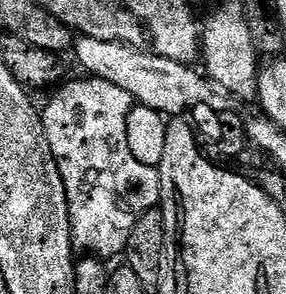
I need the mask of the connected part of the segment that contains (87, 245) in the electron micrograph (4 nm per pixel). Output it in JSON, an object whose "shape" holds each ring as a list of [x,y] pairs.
{"shape":[[[80,77],[74,83],[66,82],[64,85],[58,86],[52,92],[53,100],[41,111],[41,124],[45,130],[47,137],[47,145],[51,145],[51,153],[53,160],[57,162],[59,173],[63,177],[63,185],[65,186],[65,196],[67,197],[67,205],[69,206],[69,220],[71,221],[71,233],[73,234],[73,246],[78,252],[88,253],[90,256],[96,257],[102,261],[109,261],[112,255],[120,256],[124,252],[127,245],[127,237],[131,237],[131,229],[135,229],[135,221],[139,221],[139,217],[143,213],[154,210],[161,201],[161,172],[158,168],[148,167],[139,161],[135,161],[135,157],[131,157],[131,149],[127,149],[127,117],[131,113],[131,109],[135,106],[131,93],[119,89],[119,85],[111,85],[111,81],[103,81],[92,77]]]}

